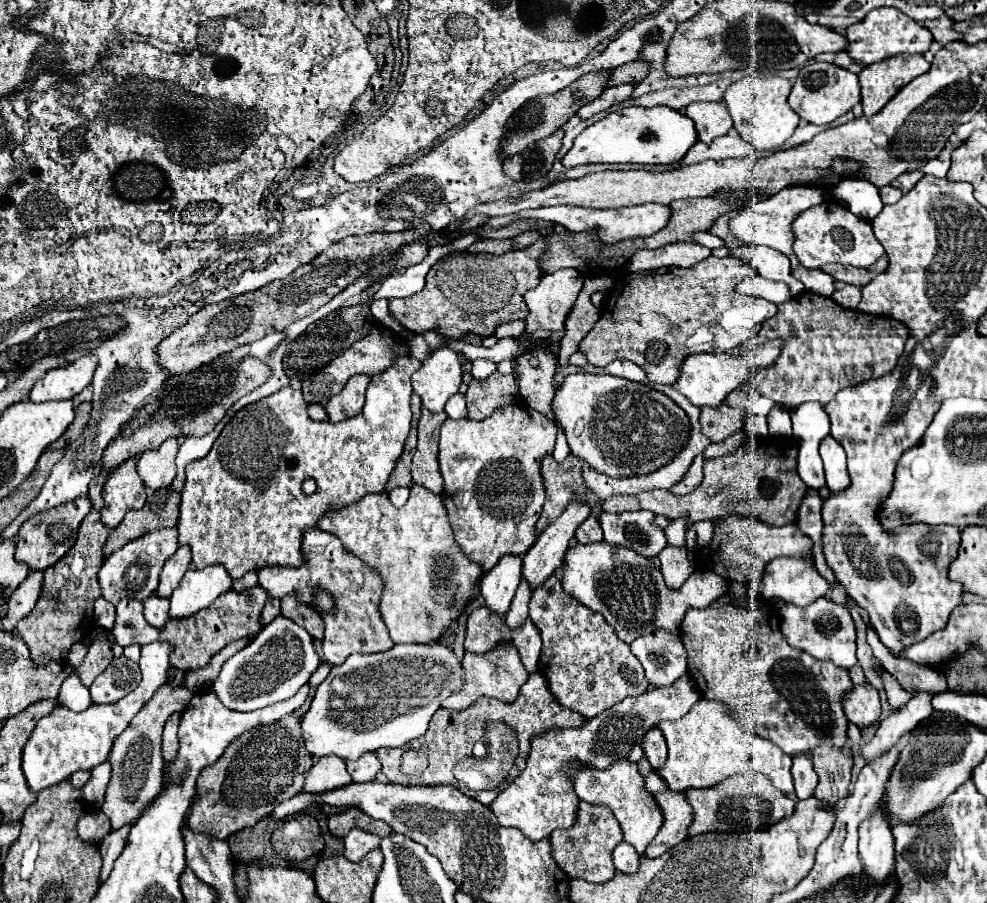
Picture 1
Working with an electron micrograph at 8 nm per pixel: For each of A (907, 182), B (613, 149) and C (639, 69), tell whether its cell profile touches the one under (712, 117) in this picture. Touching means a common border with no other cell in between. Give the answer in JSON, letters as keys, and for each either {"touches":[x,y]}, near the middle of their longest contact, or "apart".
{"A":"apart","B":{"touches":[692,123]},"C":"apart"}

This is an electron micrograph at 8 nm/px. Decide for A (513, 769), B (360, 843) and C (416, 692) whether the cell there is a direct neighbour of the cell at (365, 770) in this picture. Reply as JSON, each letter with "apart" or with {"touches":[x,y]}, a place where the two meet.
{"A":{"touches":[379,760]},"B":"apart","C":{"touches":[361,755]}}

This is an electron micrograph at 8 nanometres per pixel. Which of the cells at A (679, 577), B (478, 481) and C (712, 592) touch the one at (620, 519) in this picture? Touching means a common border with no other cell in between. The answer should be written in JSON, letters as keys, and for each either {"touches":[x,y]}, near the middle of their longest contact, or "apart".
{"A":{"touches":[660,551]},"B":"apart","C":{"touches":[631,548]}}

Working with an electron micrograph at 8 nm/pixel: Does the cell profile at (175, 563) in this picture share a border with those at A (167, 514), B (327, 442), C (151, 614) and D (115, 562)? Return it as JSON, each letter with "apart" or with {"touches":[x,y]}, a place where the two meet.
{"A":"apart","B":{"touches":[189,553]},"C":{"touches":[161,597]},"D":{"touches":[162,568]}}

